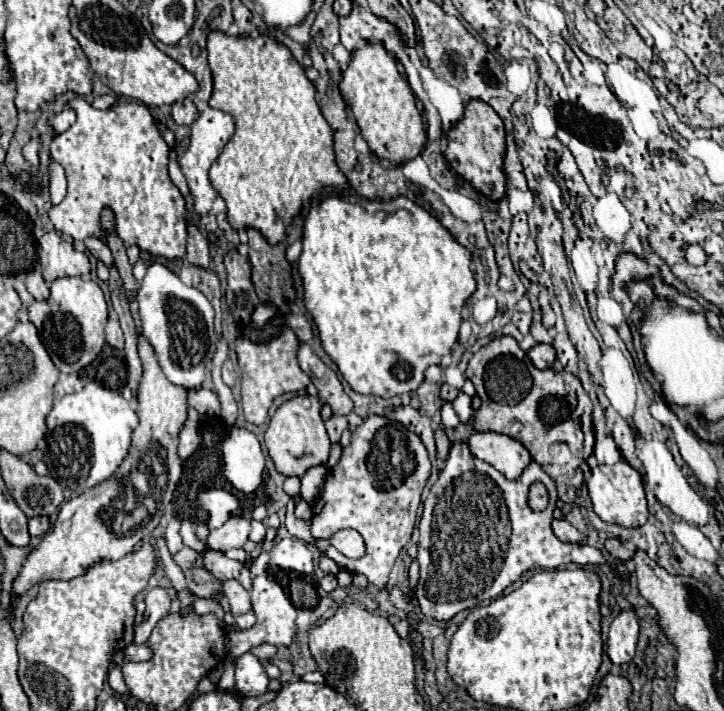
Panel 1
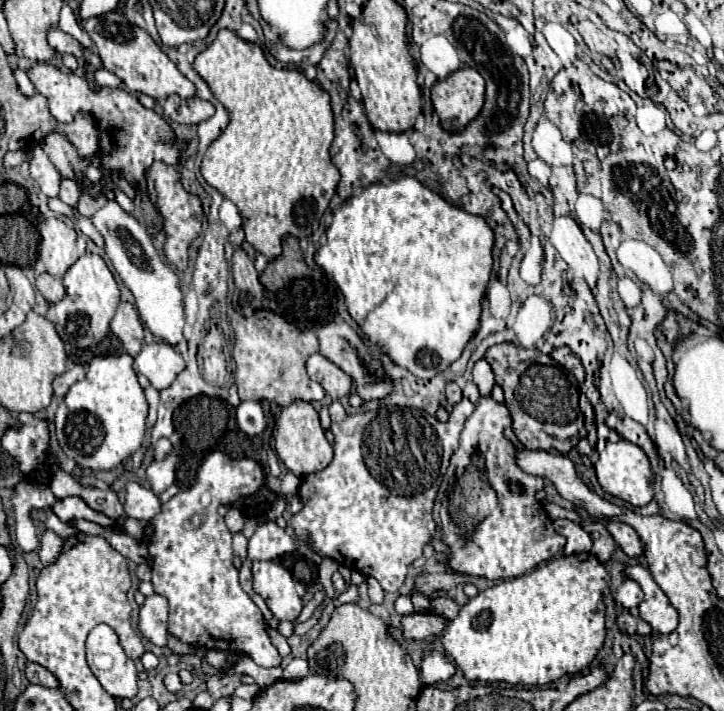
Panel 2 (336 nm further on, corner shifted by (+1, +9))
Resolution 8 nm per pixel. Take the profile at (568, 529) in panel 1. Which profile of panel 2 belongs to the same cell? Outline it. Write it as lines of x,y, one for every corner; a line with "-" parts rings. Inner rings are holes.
557,519
557,521
553,521
553,527
557,533
561,533
567,539
565,555
585,553
591,549
591,537
579,523
573,523
569,519

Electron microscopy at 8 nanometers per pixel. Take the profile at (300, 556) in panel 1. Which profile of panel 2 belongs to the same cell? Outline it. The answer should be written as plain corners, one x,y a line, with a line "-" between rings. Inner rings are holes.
269,521
257,527
257,531
253,533
253,537
249,539
249,549
247,549
247,557
259,559
259,561
271,561
277,559
281,555
293,553
295,551
295,543
293,539
285,533
285,529
277,527
277,523

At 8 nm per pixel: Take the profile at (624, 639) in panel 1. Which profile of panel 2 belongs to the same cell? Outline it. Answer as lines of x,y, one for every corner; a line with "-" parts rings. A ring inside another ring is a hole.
625,579
619,585
619,589
615,591
615,603
619,607
623,607
623,609
635,609
635,607
639,607
641,599
643,599
641,587
635,581
631,581
631,579

